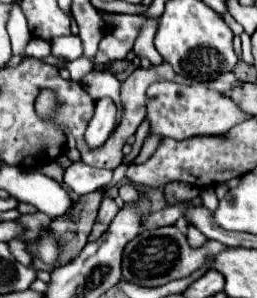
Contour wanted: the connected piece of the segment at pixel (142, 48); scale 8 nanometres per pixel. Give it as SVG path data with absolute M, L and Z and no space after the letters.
M155 18L147 20L147 22L141 26L141 30L139 30L139 36L137 36L137 40L135 40L133 52L135 52L137 56L149 58L151 64L161 64L163 58L161 58L161 54L159 54L159 52L155 50L155 46L153 46L155 30L157 30L157 20L155 20Z

